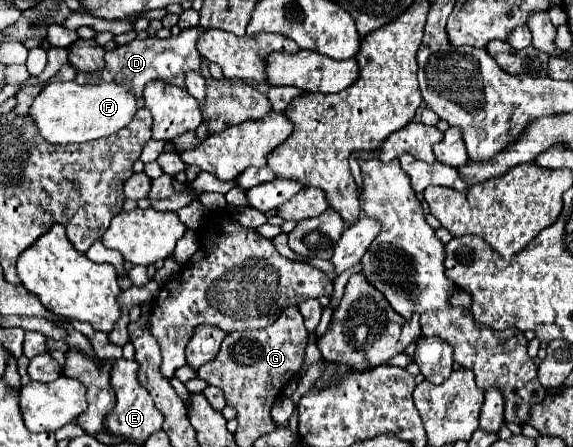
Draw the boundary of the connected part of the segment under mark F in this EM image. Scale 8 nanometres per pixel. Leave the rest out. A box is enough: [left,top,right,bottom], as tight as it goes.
[31,81,137,143]

